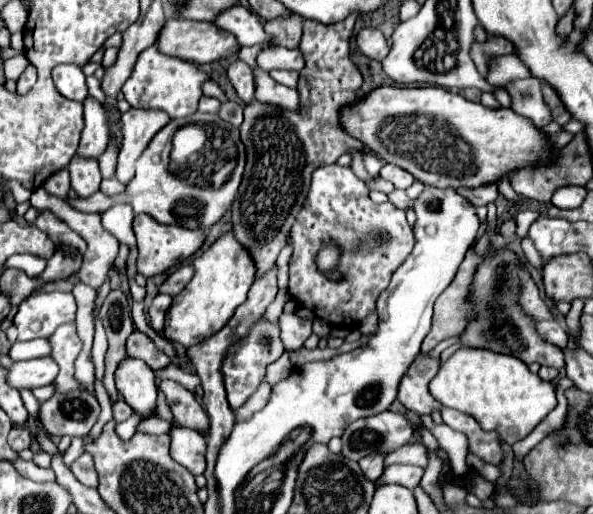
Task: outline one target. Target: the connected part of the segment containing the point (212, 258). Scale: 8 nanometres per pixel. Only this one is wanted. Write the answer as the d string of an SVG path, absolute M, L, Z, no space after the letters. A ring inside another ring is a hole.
M233 232L223 234L211 248L207 248L201 256L193 258L195 274L185 290L173 298L173 304L167 312L167 324L163 334L169 342L177 342L183 348L191 348L201 344L205 338L219 332L235 308L245 302L245 296L255 280L255 264L249 260L249 252L241 244L237 244Z

